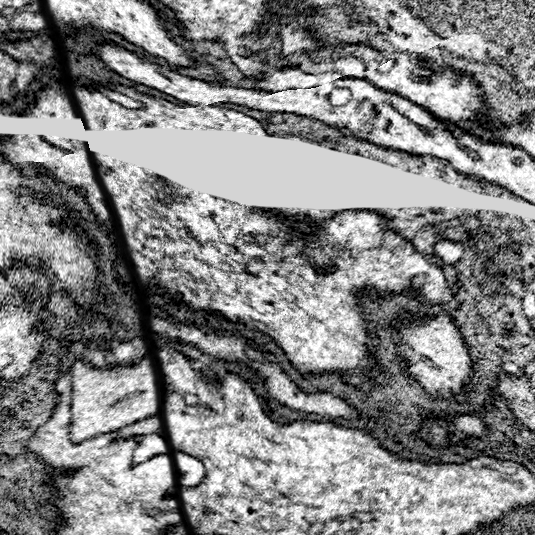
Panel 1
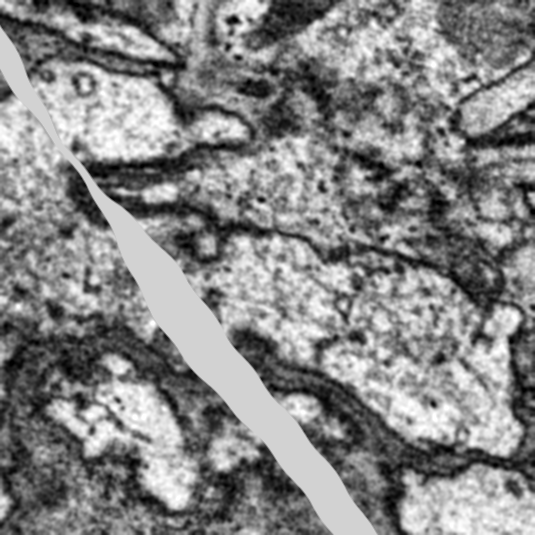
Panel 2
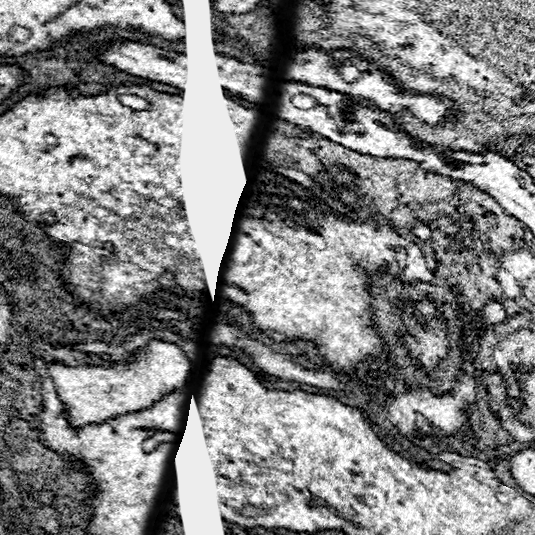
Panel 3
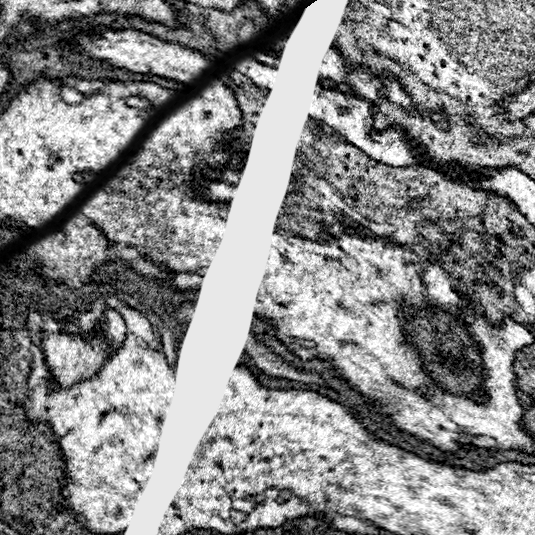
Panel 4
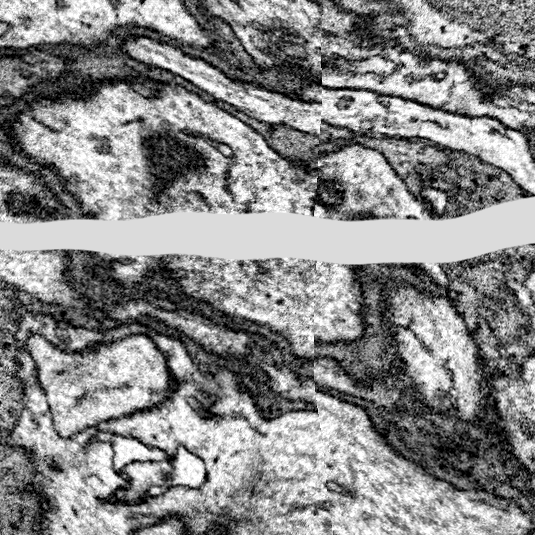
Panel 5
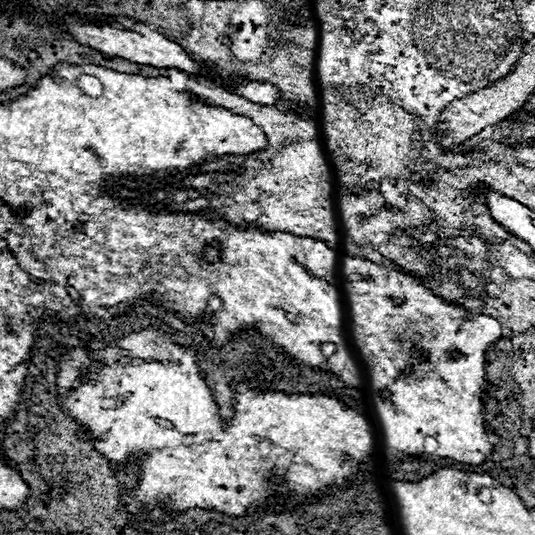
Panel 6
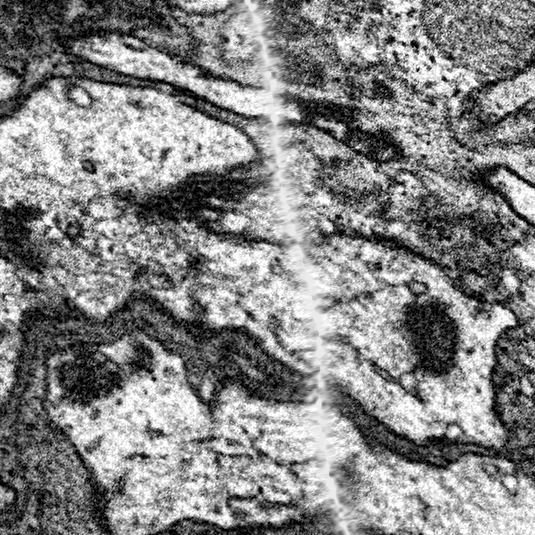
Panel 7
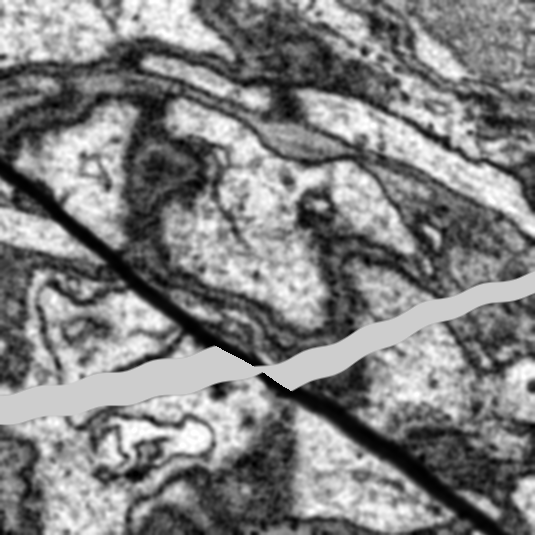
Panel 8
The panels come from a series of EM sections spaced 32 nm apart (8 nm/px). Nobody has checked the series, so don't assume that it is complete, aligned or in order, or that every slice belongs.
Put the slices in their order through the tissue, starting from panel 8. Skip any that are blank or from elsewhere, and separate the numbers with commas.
8, 5, 1, 3, 4, 7, 6, 2

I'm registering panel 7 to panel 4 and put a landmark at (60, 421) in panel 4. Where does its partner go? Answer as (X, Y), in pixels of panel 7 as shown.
(77, 439)

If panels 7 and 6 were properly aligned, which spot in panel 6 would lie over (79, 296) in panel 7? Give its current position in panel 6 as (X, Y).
(86, 288)

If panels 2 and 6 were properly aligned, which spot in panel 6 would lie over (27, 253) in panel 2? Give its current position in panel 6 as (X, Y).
(37, 249)

